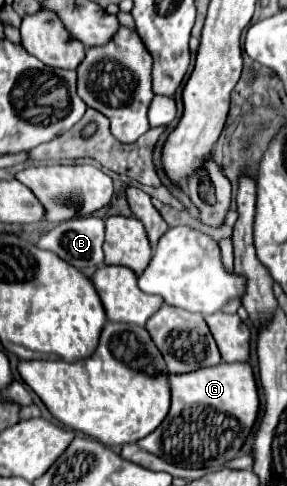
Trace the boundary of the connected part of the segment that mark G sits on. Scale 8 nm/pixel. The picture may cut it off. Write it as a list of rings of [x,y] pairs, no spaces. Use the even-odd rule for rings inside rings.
[[[220,363],[168,377],[172,405],[166,419],[136,445],[178,467],[218,467],[240,453],[258,415],[258,389],[248,363]]]

